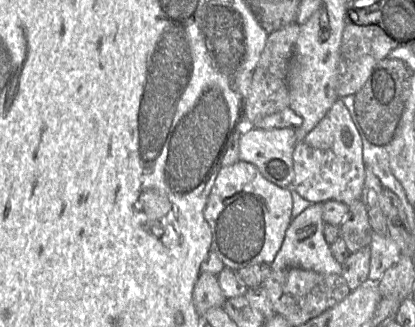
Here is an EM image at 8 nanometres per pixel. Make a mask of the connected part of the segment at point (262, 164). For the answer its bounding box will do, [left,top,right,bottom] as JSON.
[239,128,296,188]

